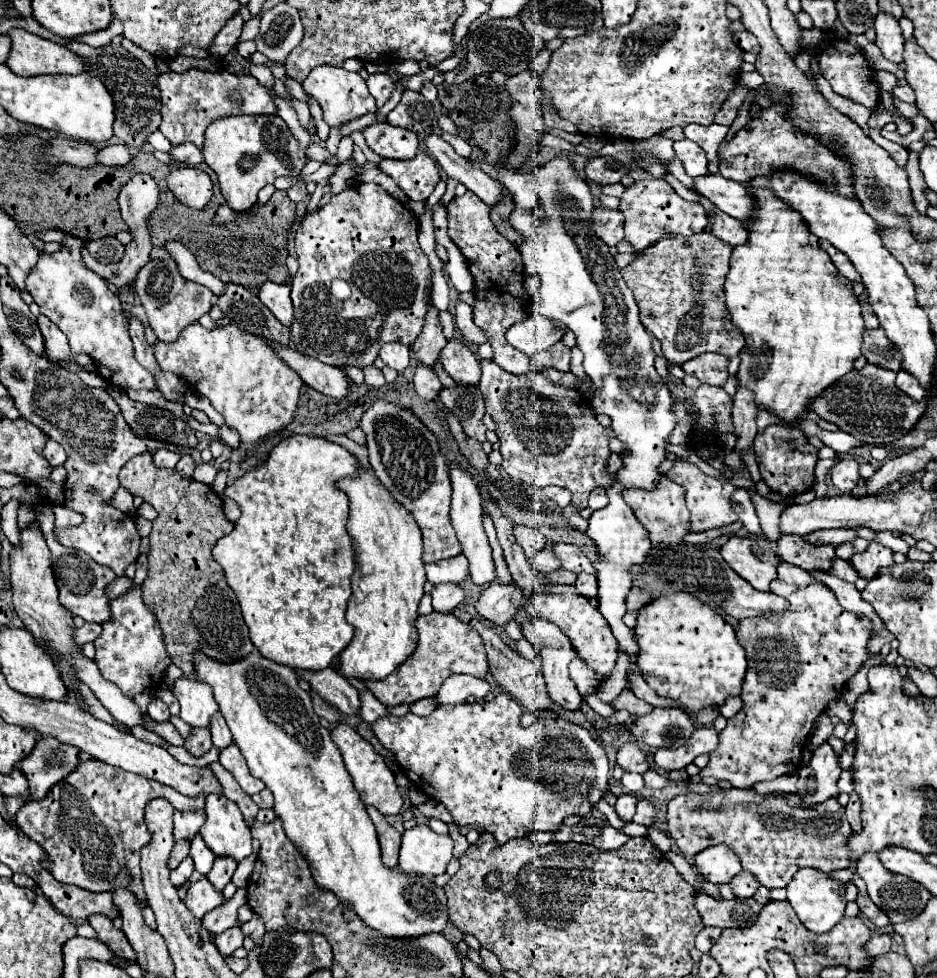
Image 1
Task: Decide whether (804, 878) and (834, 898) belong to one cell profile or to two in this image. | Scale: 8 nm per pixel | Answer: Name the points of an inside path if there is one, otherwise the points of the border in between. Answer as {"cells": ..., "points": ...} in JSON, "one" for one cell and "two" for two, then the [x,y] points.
{"cells":"one","points":[[814,893]]}

